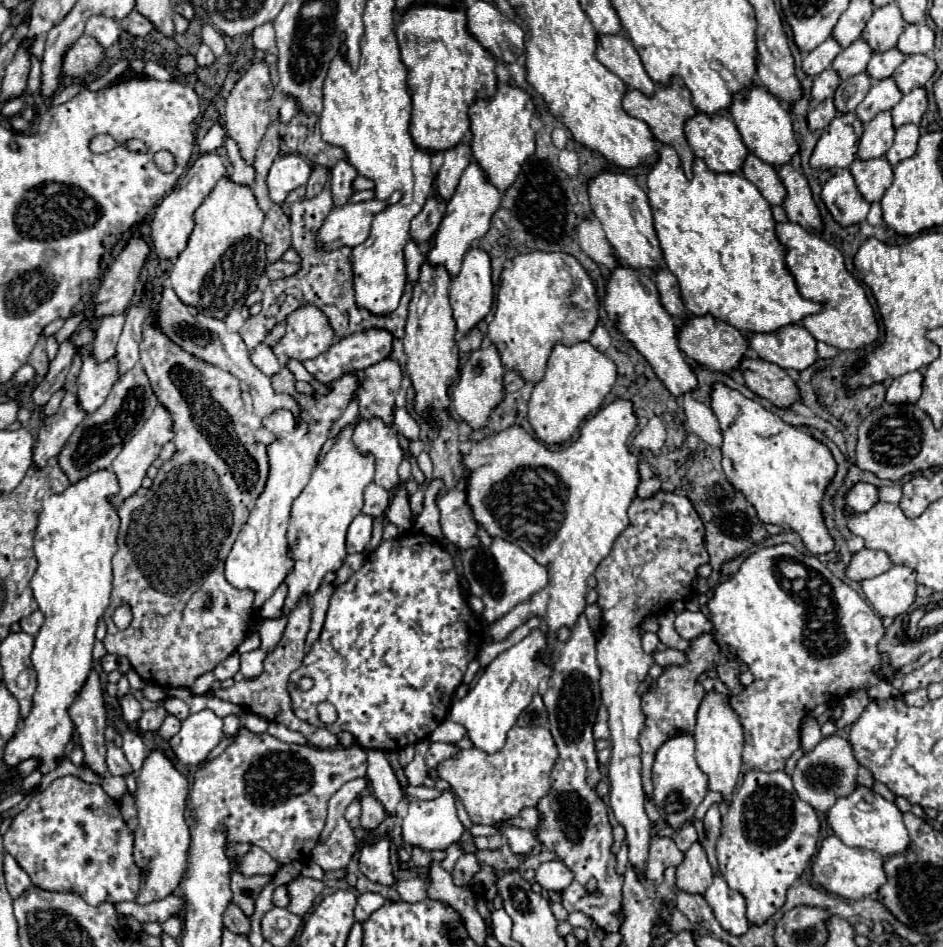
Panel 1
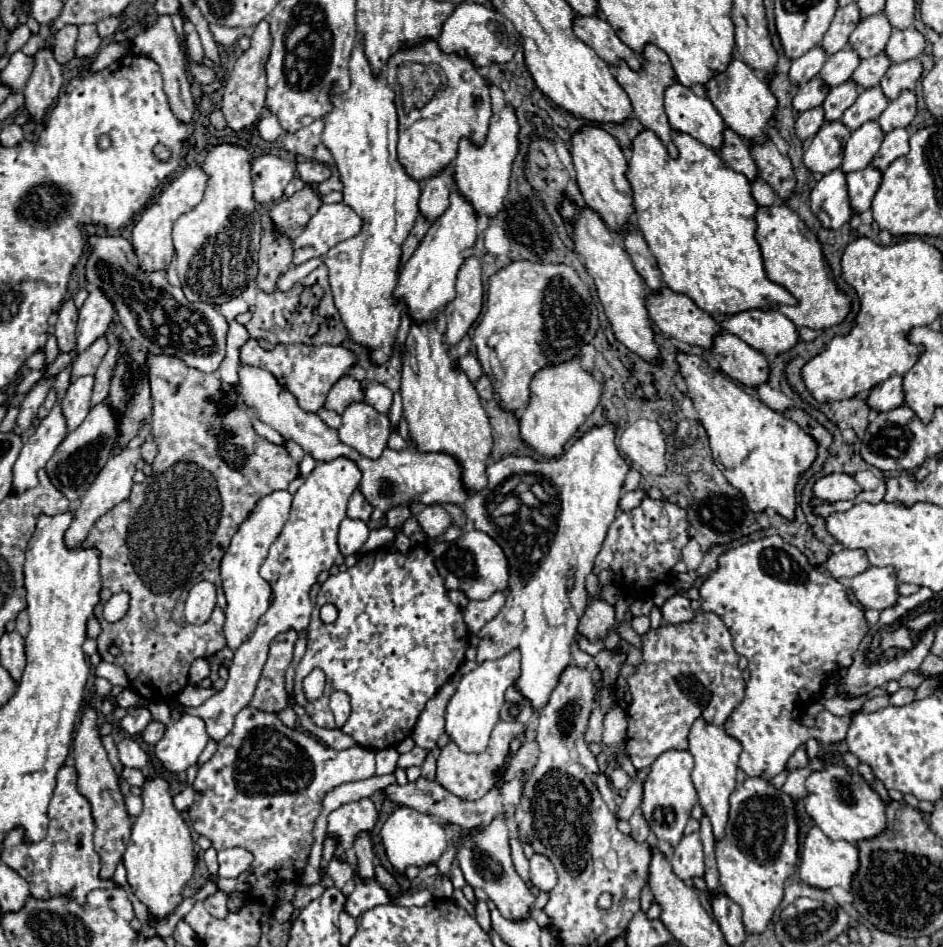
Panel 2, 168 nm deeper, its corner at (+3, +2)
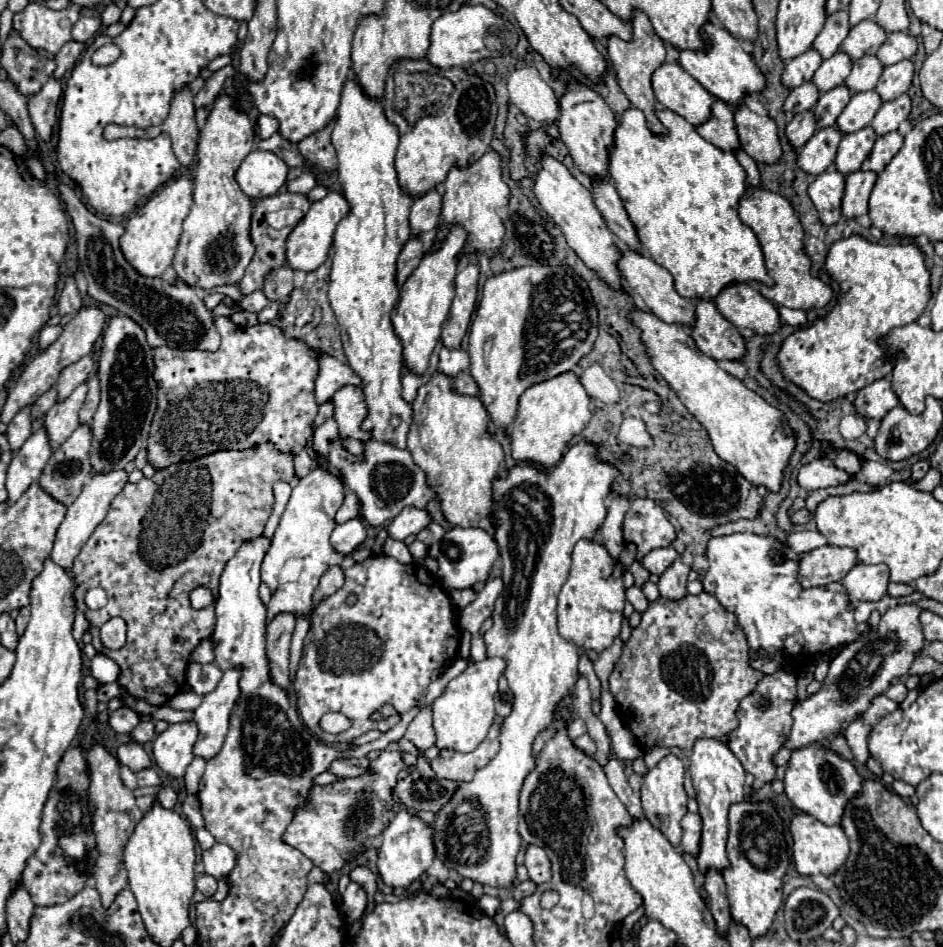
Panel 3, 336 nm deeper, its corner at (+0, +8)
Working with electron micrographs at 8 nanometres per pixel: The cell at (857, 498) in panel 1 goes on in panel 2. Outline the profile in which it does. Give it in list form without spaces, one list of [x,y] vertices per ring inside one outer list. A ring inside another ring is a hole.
[[[830,474],[820,478],[814,484],[816,498],[824,502],[838,502],[838,500],[854,500],[862,492],[860,484],[850,474]]]

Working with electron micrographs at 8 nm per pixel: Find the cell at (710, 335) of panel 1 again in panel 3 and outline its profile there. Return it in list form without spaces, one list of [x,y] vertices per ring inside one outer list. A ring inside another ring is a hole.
[[[621,250],[621,258],[619,258],[617,266],[621,270],[621,276],[627,280],[627,284],[643,298],[647,308],[657,318],[661,318],[663,322],[669,322],[669,324],[679,322],[679,324],[691,326],[691,320],[695,320],[695,304],[693,304],[693,300],[687,300],[675,292],[673,276],[663,266],[659,266],[655,260],[651,260],[649,256],[641,254],[641,252],[635,252],[635,250]]]

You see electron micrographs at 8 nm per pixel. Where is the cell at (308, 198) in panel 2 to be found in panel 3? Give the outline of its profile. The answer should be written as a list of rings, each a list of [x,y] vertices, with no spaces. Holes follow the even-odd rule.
[[[281,190],[277,192],[275,196],[267,196],[267,198],[261,198],[255,202],[255,208],[253,208],[253,216],[251,216],[251,228],[249,228],[249,236],[251,236],[251,242],[255,246],[255,256],[251,260],[251,264],[247,266],[245,270],[245,276],[237,282],[237,288],[243,292],[243,294],[251,294],[255,290],[263,290],[263,282],[265,282],[265,276],[275,270],[275,268],[281,268],[285,266],[285,238],[287,238],[287,232],[291,232],[291,228],[281,228],[281,230],[273,230],[269,228],[267,224],[267,214],[269,212],[275,212],[279,208],[297,208],[301,212],[307,212],[309,208],[309,200],[307,196],[303,194],[291,194],[287,190]]]

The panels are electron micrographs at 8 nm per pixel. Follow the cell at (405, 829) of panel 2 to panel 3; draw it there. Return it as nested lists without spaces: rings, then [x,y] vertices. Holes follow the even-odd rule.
[[[399,810],[383,832],[383,842],[377,858],[377,870],[381,882],[391,888],[407,890],[411,882],[421,878],[421,874],[431,866],[433,860],[435,860],[435,846],[431,844],[431,826],[411,816],[407,810]]]

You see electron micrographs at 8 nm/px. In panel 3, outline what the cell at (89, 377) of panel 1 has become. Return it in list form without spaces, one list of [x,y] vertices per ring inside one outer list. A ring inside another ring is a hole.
[[[81,384],[67,400],[55,404],[45,414],[45,432],[49,436],[51,450],[57,450],[79,426],[77,414],[79,414],[79,408],[83,406],[85,394],[87,394],[87,384]]]

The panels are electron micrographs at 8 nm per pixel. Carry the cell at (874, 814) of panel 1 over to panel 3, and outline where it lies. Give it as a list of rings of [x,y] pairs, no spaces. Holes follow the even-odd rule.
[[[819,744],[793,750],[783,778],[785,796],[791,800],[791,804],[801,812],[815,816],[823,824],[839,824],[839,816],[843,816],[843,804],[847,804],[851,796],[859,794],[861,782],[863,778],[849,760]]]

